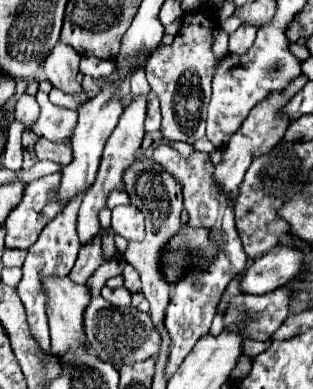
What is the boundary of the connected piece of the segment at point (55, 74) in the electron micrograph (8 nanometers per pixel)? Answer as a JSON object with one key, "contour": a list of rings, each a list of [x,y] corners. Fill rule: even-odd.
{"contour":[[[65,43],[55,45],[55,49],[49,53],[49,57],[45,59],[45,65],[43,65],[53,87],[57,87],[61,91],[71,91],[73,95],[85,93],[83,85],[75,81],[75,63],[79,63],[79,59],[81,59],[81,55],[73,47],[69,47]]]}

